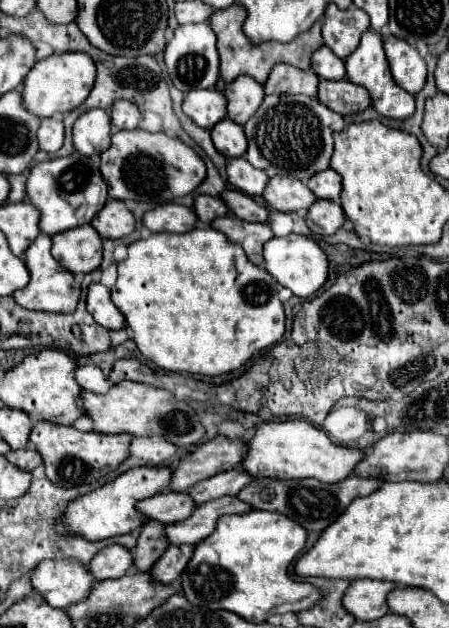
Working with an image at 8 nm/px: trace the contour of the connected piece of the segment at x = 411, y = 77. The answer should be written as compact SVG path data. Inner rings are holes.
M382 35L382 41L394 81L408 93L418 93L426 81L426 63L418 55L416 47L404 43L404 39L396 39L394 35Z

